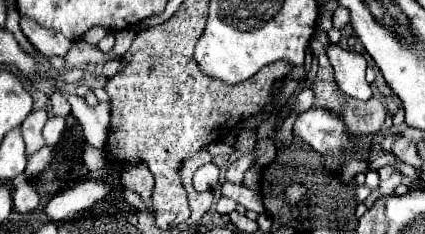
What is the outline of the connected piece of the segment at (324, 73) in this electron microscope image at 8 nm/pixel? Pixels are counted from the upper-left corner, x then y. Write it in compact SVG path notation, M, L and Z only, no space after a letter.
M319 32L319 34L315 34L315 38L311 40L311 50L319 56L317 78L315 78L313 86L311 86L313 96L315 96L315 98L313 98L313 108L317 108L317 110L327 110L327 112L339 116L339 118L343 120L343 124L345 124L347 134L351 134L351 136L363 138L363 136L369 136L369 134L377 134L377 132L381 130L383 122L385 122L385 116L387 116L387 110L385 110L385 106L383 106L383 100L381 100L379 96L373 96L373 98L365 100L365 102L363 102L363 100L355 100L355 98L347 98L347 96L339 90L339 86L335 86L333 70L331 70L331 64L329 64L329 60L327 60L327 56L325 56L325 46L327 46L327 44L329 44L327 32Z

